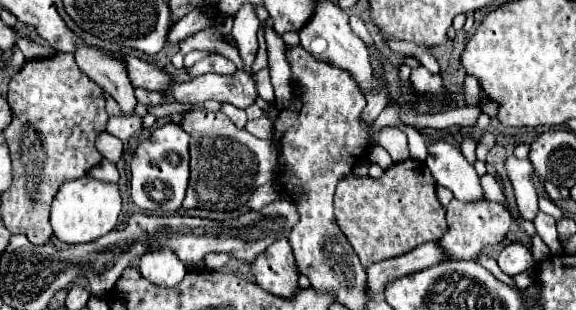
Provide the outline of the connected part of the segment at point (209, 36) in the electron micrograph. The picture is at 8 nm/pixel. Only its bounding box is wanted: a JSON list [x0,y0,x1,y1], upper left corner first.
[179,28,243,70]

